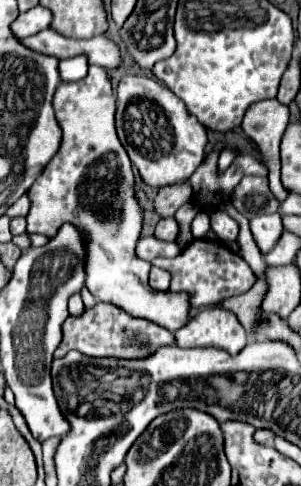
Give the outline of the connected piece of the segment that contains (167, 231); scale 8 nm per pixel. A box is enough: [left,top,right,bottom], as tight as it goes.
[154,217,178,241]

